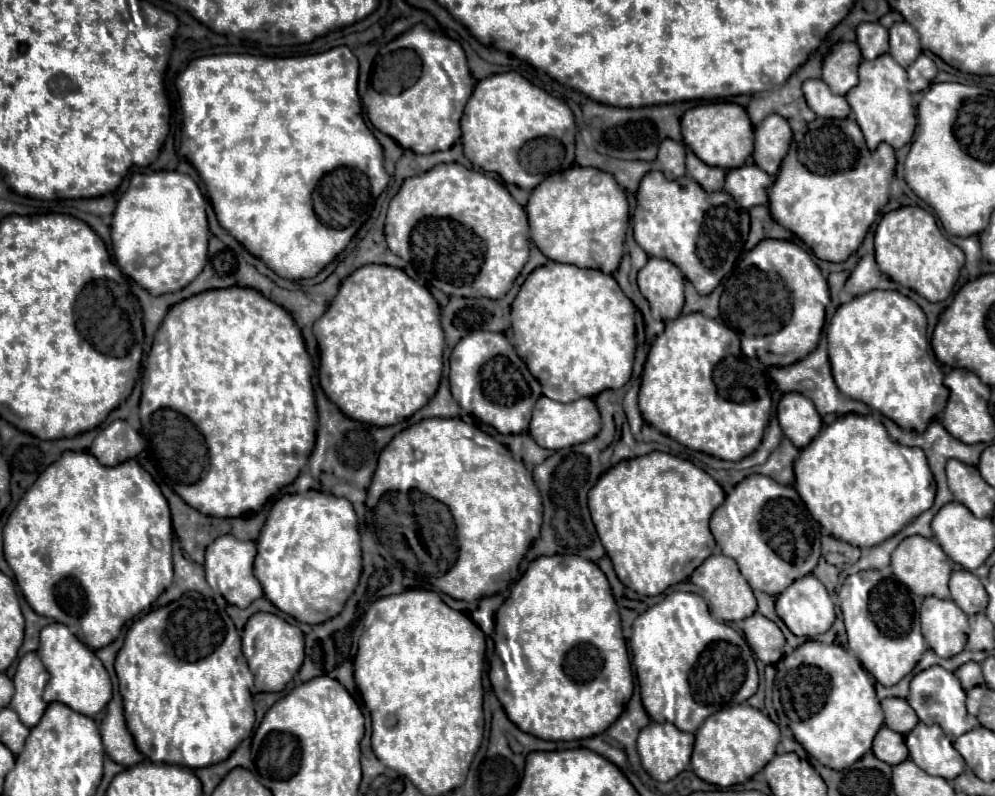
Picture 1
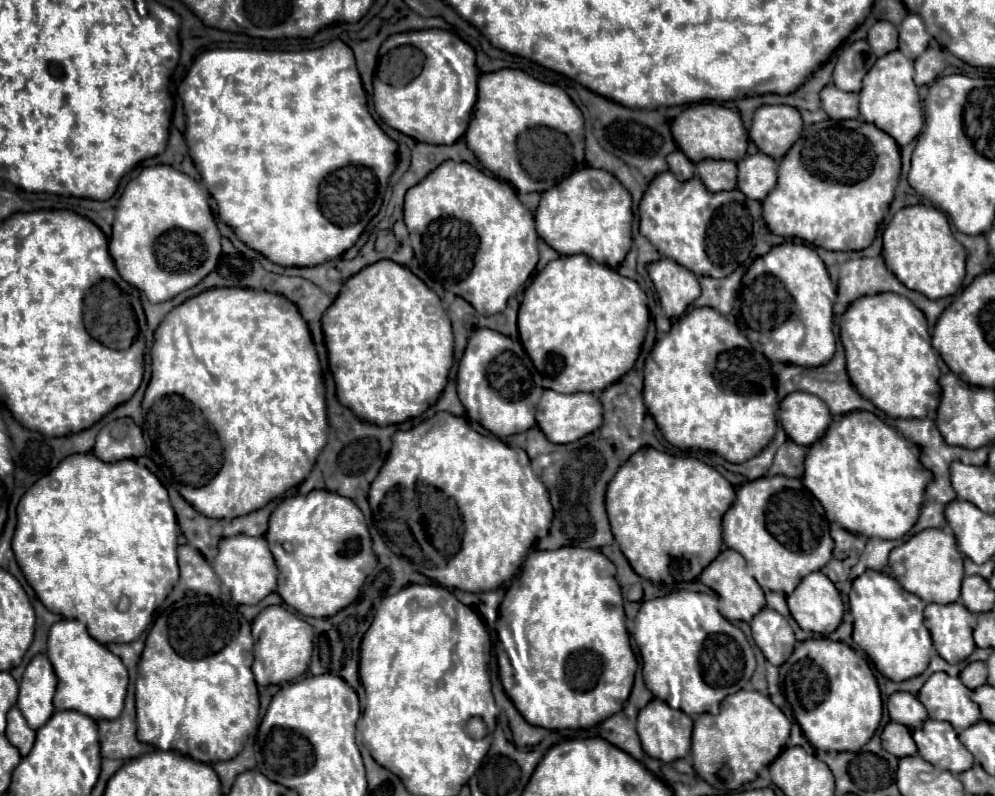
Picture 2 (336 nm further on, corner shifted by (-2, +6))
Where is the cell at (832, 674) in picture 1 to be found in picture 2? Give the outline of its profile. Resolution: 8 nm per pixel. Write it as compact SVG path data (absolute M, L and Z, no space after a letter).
M812 637L796 645L794 653L780 667L780 675L784 677L784 689L788 703L792 705L794 717L802 727L802 733L810 741L817 757L824 761L824 755L831 752L822 751L860 751L862 745L870 741L874 731L882 719L882 697L873 675L872 669L860 653L848 647L842 641L830 641L826 637Z

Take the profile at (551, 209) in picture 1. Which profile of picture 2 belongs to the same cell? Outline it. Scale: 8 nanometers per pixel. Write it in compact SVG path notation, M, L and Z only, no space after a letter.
M584 167L542 193L536 209L536 231L560 255L584 253L616 269L632 245L632 219L632 197L626 187L604 169Z

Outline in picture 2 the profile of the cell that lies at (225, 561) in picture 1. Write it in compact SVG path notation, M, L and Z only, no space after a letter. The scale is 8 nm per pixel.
M234 535L234 537L222 539L218 545L218 555L214 559L214 571L222 581L222 585L230 589L230 595L236 603L256 605L276 589L278 569L274 565L274 557L264 537Z

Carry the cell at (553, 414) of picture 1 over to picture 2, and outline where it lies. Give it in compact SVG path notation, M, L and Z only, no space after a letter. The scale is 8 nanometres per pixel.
M546 389L536 407L536 423L552 443L572 443L602 425L602 403L592 393L562 395Z

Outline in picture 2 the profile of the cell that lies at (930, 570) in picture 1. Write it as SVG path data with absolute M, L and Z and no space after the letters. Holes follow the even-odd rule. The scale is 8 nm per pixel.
M924 529L910 537L906 543L890 551L890 563L888 567L892 569L890 575L900 581L904 589L910 593L916 593L922 601L932 603L948 603L956 601L960 597L960 585L964 579L964 567L962 567L962 553L956 547L956 537L954 533L946 529ZM894 567L904 567L904 573L894 571Z

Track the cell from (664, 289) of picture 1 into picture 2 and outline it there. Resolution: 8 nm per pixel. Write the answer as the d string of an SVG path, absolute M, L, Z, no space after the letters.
M658 259L648 267L650 279L658 291L666 317L680 317L700 295L698 279L692 271L676 265L672 259Z

